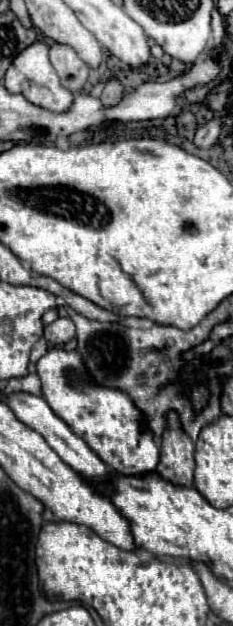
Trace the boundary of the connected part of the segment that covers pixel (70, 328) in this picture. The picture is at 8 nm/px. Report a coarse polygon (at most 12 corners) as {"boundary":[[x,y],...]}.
{"boundary":[[57,318],[45,328],[45,338],[63,346],[75,338],[71,318]]}

